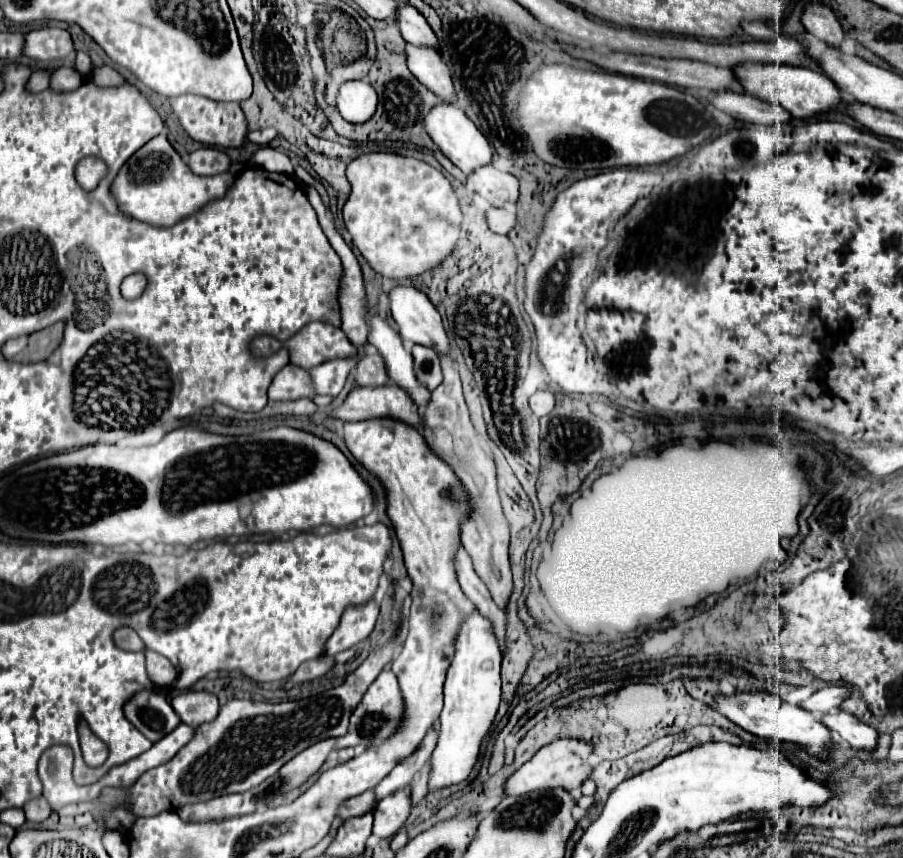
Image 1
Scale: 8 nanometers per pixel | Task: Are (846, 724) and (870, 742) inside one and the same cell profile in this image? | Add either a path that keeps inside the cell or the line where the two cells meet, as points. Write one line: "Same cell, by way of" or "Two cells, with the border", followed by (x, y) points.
Same cell, by way of (858, 732)

